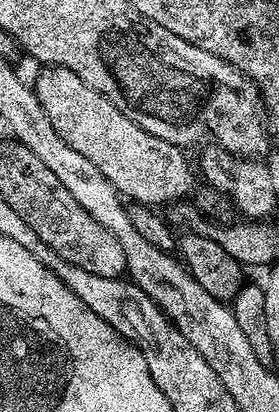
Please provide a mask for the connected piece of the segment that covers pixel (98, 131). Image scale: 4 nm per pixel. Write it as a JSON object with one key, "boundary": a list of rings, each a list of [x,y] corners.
{"boundary":[[[44,66],[41,71],[34,81],[34,89],[42,108],[46,108],[46,116],[50,116],[50,124],[54,124],[54,132],[58,132],[74,152],[82,152],[120,195],[144,206],[160,208],[163,202],[176,204],[193,193],[192,170],[184,155],[187,153],[181,147],[150,136],[150,132],[118,112],[106,96],[74,76],[70,68]]]}

